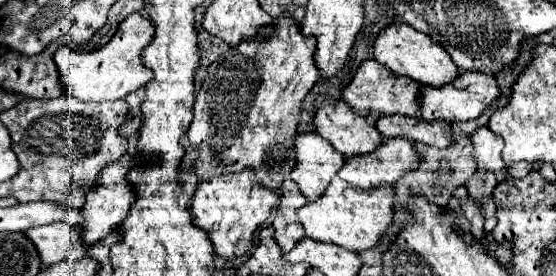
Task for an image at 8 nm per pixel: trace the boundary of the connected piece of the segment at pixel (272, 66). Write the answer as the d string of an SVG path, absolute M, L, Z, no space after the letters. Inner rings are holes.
M289 18L277 20L277 24L267 30L273 30L273 34L265 40L243 42L229 48L207 68L207 76L193 104L191 128L183 136L183 146L187 148L183 166L189 168L191 164L197 176L203 180L251 168L257 174L259 186L279 190L285 176L291 172L291 164L295 162L293 138L301 120L301 104L319 80L319 70L315 68L313 60L315 38L305 38L299 32L299 26Z

